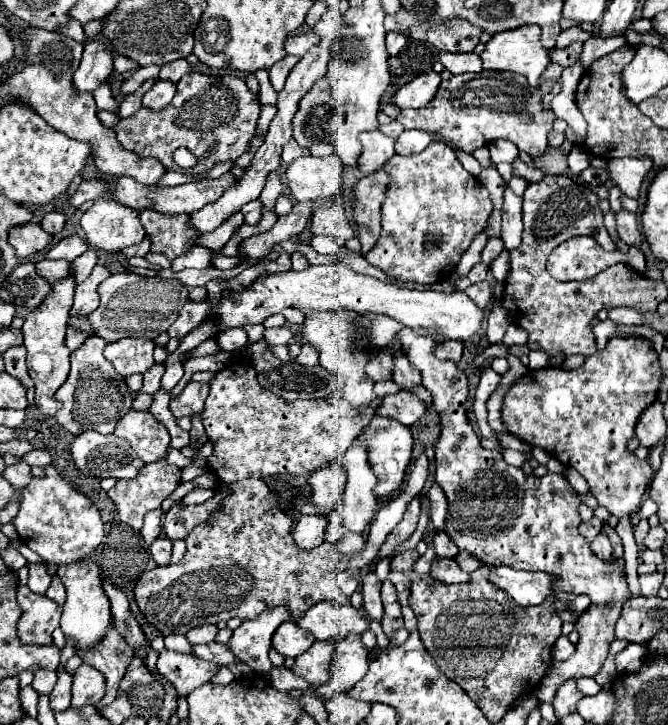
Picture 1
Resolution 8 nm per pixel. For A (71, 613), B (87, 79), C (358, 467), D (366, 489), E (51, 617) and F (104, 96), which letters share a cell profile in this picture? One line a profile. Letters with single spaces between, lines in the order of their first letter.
A
B
C D
E
F

